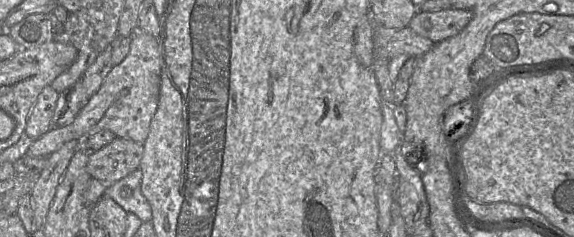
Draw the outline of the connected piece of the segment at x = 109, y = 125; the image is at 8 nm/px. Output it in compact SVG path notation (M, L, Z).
M136 31L132 35L129 53L118 65L113 66L99 90L89 98L74 120L65 127L52 127L34 140L27 152L30 157L48 157L72 140L84 141L89 135L109 130L118 138L127 138L144 147L151 120L156 113L161 86L161 48L159 38Z

